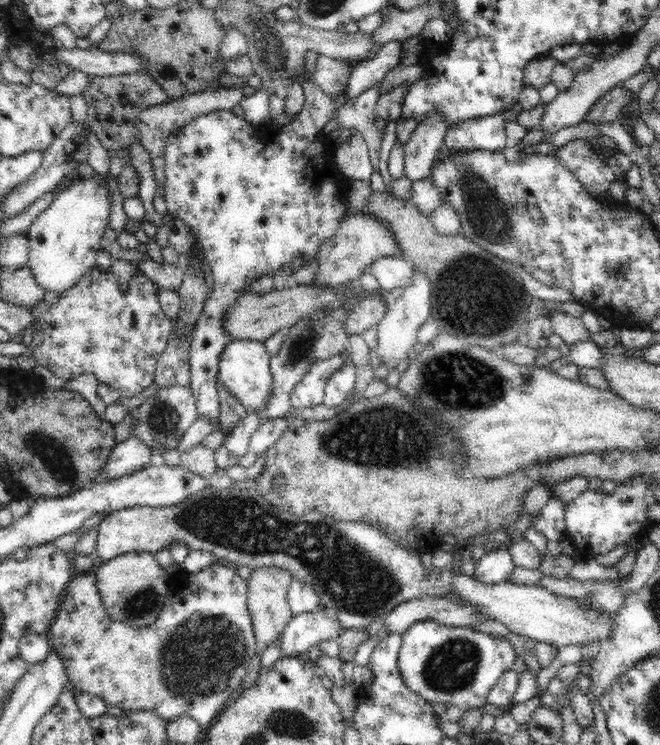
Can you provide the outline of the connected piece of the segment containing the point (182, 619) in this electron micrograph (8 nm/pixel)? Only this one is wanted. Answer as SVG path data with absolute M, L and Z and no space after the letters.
M217 562L206 566L206 568L200 570L198 574L182 574L186 579L184 588L180 588L176 594L169 593L160 614L158 614L158 618L156 618L156 622L150 624L150 626L136 628L125 622L116 622L108 616L108 613L105 612L103 608L102 599L99 597L97 578L94 574L76 573L67 584L64 595L62 596L62 602L49 628L50 634L52 634L51 648L63 658L63 666L65 666L69 688L86 692L92 696L98 696L102 698L108 706L118 706L122 708L122 710L150 710L166 721L189 716L204 728L206 728L206 726L211 726L222 710L227 706L230 694L236 692L236 690L240 690L240 684L242 684L242 680L244 680L244 676L246 676L246 672L248 672L248 668L250 668L250 662L252 662L252 658L254 658L257 652L252 615L250 615L248 605L246 604L246 600L248 600L248 581L238 575L236 568L224 566Z

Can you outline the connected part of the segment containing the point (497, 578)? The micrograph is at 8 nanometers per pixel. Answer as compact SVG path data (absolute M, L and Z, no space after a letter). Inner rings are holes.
M496 547L495 550L488 551L477 560L473 575L474 579L480 579L488 585L498 584L508 580L514 567L515 564L509 551Z

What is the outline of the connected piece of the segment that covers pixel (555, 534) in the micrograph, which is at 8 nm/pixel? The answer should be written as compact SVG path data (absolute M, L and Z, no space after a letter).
M552 494L540 514L532 518L531 526L548 540L560 542L566 538L565 521L566 503Z

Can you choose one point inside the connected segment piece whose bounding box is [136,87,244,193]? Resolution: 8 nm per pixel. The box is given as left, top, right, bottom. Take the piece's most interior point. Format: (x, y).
(157, 124)

